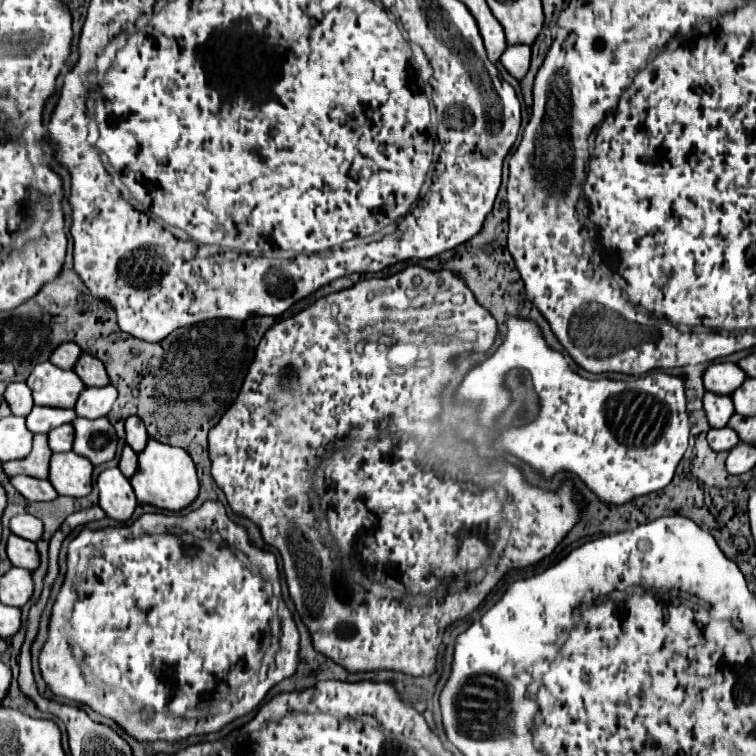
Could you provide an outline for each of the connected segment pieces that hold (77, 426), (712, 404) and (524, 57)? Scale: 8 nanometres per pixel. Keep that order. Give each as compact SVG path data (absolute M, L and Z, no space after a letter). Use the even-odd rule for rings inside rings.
M76 417L72 425L76 431L74 453L90 459L94 465L106 463L116 455L116 431L106 417Z
M706 391L706 395L704 395L704 411L706 411L710 427L720 429L720 427L728 425L728 419L734 413L734 405L732 405L730 395L718 395L718 393Z
M516 43L516 45L508 45L506 51L500 57L500 63L506 67L506 71L516 77L522 79L530 67L530 47L524 43Z

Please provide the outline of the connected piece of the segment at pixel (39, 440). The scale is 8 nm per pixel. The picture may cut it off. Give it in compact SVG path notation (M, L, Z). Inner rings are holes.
M38 433L34 435L34 445L32 445L32 451L28 457L24 459L16 459L16 461L6 461L2 463L2 469L8 477L12 475L30 475L30 477L40 477L40 479L46 479L48 477L48 461L50 461L50 447L48 447L48 439L46 435Z

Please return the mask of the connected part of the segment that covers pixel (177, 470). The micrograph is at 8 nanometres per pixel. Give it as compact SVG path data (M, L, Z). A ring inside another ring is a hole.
M148 437L146 447L138 453L138 469L130 477L130 483L134 487L134 493L140 503L152 503L160 509L168 511L180 511L188 507L196 495L198 495L198 479L196 479L196 467L190 455L182 447L164 445L156 441L154 437Z

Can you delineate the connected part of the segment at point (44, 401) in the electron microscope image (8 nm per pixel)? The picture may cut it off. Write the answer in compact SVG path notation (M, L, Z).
M50 361L38 363L26 383L32 389L34 403L46 407L74 407L76 395L84 389L84 383L74 371L60 369Z

